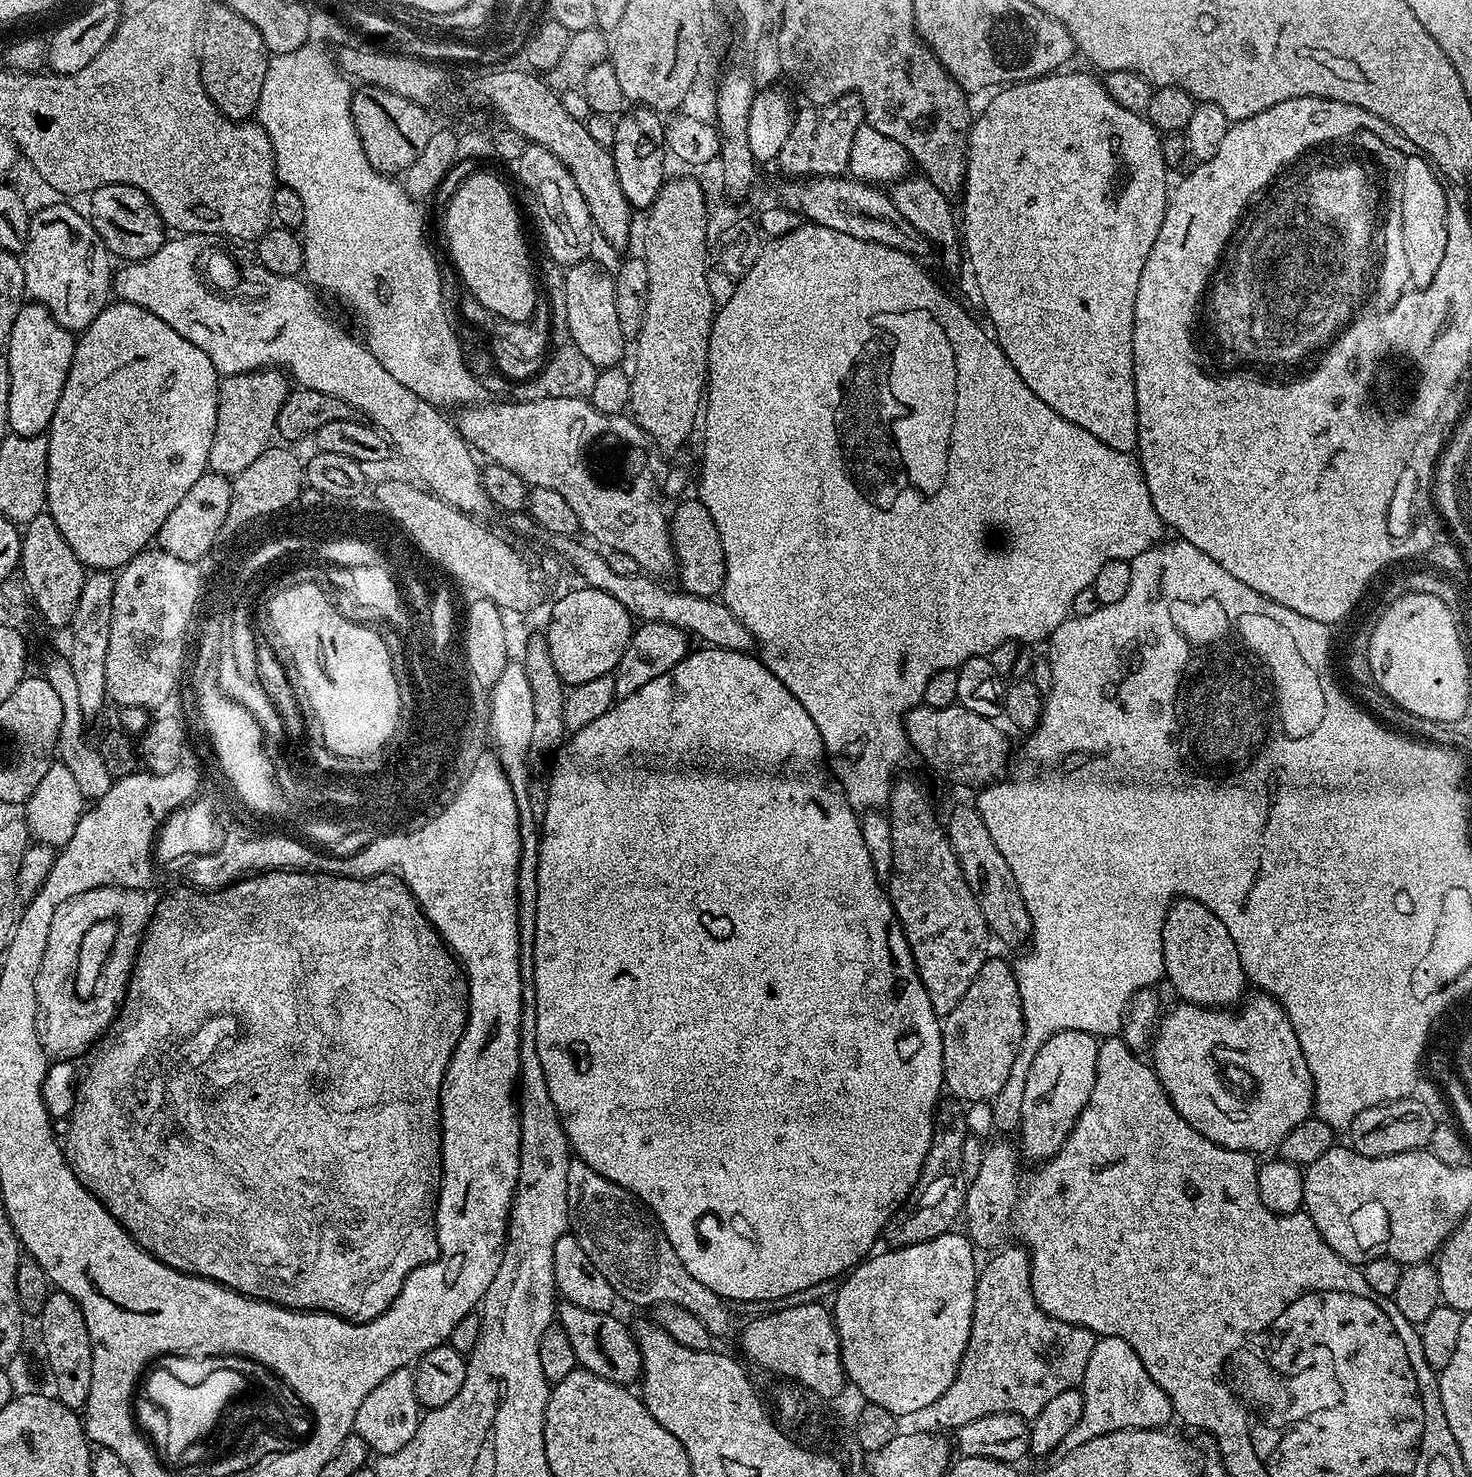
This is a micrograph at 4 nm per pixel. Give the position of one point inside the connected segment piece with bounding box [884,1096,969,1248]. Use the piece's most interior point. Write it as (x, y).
(937, 1199)

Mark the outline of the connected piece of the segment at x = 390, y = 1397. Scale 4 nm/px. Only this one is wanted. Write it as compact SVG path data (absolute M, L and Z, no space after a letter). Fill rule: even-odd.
M396 1368L394 1374L374 1386L365 1401L358 1406L353 1433L360 1435L373 1453L394 1453L410 1442L410 1438L417 1432L419 1417L420 1403L416 1396L415 1375L411 1369Z

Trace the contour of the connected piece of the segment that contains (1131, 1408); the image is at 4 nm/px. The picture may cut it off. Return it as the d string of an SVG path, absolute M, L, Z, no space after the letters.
M1101 1336L1097 1339L1090 1362L1086 1362L1083 1383L1088 1384L1088 1388L1083 1389L1082 1418L1078 1418L1078 1426L1074 1426L1074 1430L1062 1438L1059 1447L1061 1453L1078 1450L1078 1446L1090 1442L1090 1438L1098 1438L1096 1432L1110 1434L1127 1428L1163 1429L1167 1425L1164 1423L1173 1419L1172 1403L1166 1390L1162 1390L1162 1386L1150 1378L1150 1370L1142 1366L1142 1358L1138 1358L1130 1342L1117 1336Z

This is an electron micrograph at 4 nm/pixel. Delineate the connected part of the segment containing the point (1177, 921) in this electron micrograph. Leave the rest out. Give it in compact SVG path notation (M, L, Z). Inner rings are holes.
M1181 897L1172 904L1163 924L1163 964L1165 977L1185 1003L1200 1003L1200 992L1236 992L1248 985L1248 979L1241 964L1237 947L1222 922L1202 903Z

